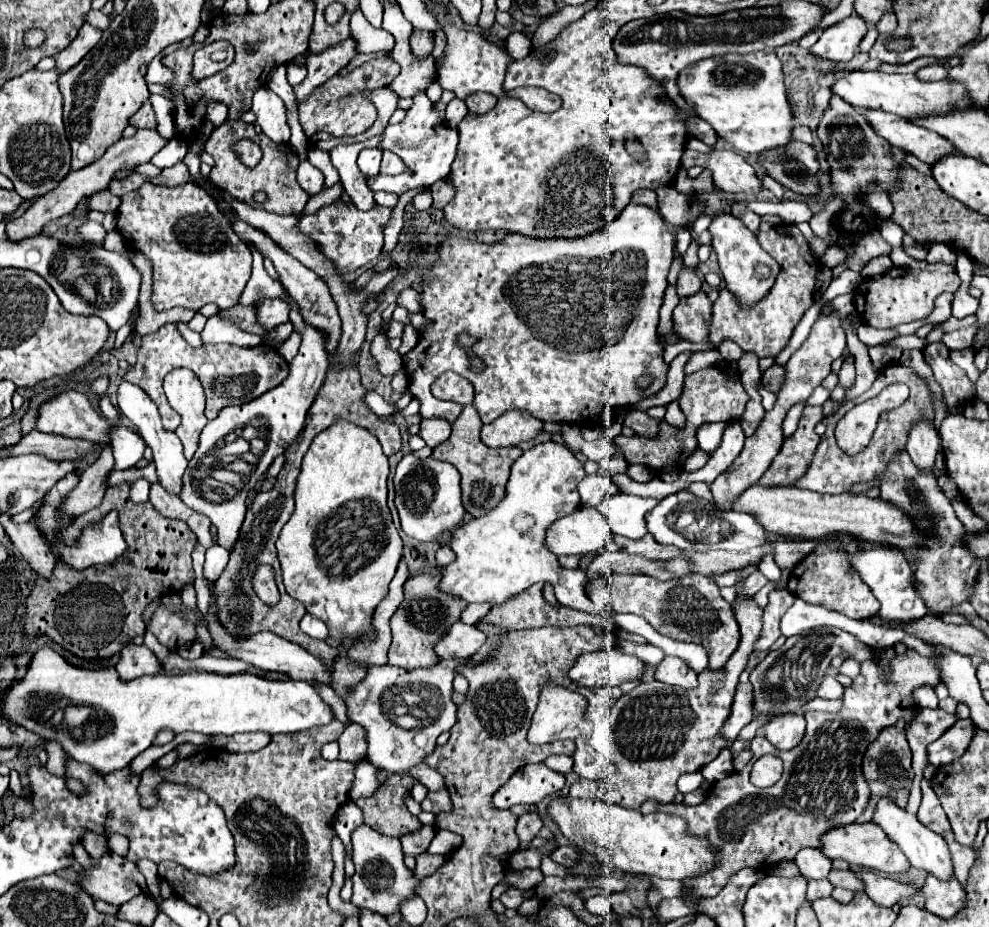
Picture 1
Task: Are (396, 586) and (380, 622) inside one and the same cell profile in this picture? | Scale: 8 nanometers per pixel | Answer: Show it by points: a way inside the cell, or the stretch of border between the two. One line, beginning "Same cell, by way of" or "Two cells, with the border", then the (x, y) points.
Same cell, by way of (390, 606)

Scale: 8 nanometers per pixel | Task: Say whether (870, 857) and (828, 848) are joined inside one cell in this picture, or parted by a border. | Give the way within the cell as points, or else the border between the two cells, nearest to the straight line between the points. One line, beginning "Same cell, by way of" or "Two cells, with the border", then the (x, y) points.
Same cell, by way of (848, 841)

